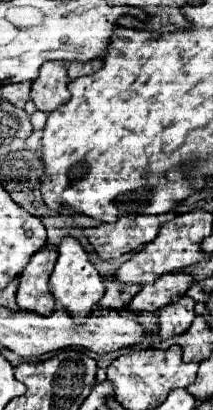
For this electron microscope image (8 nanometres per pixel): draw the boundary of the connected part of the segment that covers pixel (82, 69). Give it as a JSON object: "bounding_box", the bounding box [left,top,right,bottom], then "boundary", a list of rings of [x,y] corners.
{"bounding_box":[67,59,103,79],"boundary":[[[99,59],[89,61],[89,63],[71,63],[67,73],[69,73],[69,79],[77,79],[77,77],[83,77],[83,75],[95,73],[101,65],[103,65],[103,61],[99,61]]]}

